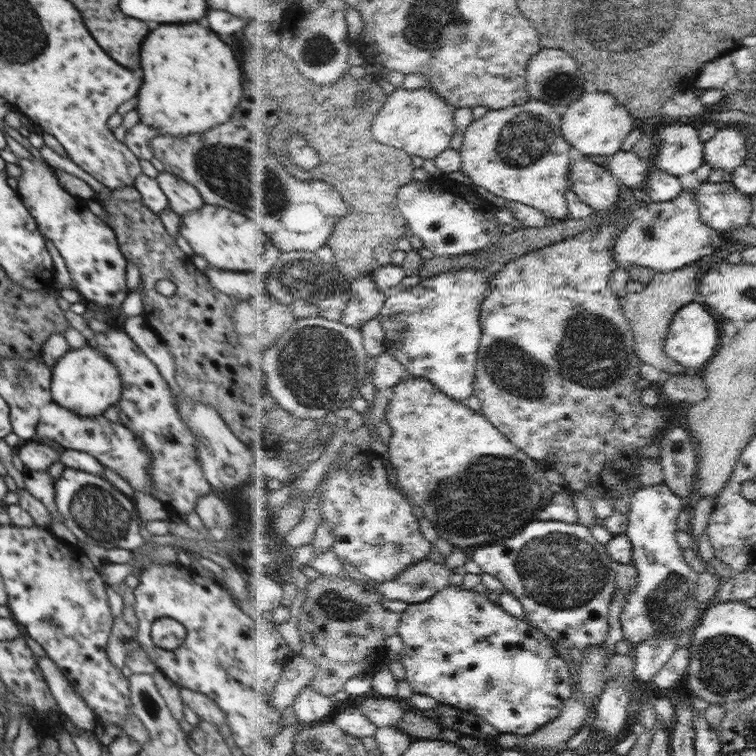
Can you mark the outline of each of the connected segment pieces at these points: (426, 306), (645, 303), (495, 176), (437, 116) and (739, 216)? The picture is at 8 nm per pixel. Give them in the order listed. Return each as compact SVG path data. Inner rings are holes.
M420 268L420 282L412 288L393 290L380 314L389 336L389 350L407 366L409 377L428 378L448 396L460 401L476 392L484 334L480 310L492 290L488 282L494 278L487 271L463 269L422 278Z
M692 264L676 270L676 273L658 273L655 280L642 293L628 294L625 299L627 316L636 332L636 352L645 364L650 364L670 374L688 372L676 358L672 358L666 350L666 341L670 335L672 321L686 305L690 305L699 298L701 276L698 264Z
M534 98L523 105L502 110L490 109L484 118L475 120L465 133L465 141L460 149L463 172L474 180L476 186L483 186L505 200L536 207L551 218L566 219L570 215L567 192L577 152L564 137L563 115L552 103Z
M403 86L396 88L387 102L373 125L373 132L380 142L407 150L413 156L424 159L437 159L450 149L454 134L459 131L456 122L458 108L440 93L430 87L410 90Z
M732 181L701 182L696 188L696 202L699 204L699 214L703 221L719 232L748 224L752 214L752 198L750 198L750 195L740 192Z

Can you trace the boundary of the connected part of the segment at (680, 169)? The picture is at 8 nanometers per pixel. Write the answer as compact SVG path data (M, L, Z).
M672 123L656 134L660 143L654 164L676 176L696 172L704 164L704 143L692 124Z

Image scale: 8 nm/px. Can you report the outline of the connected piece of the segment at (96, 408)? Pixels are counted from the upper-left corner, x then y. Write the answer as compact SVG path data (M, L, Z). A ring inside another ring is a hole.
M86 345L85 347L78 347L70 349L57 359L54 368L52 368L51 376L51 397L55 403L64 407L65 409L72 410L84 417L94 417L98 414L103 414L108 407L116 405L120 400L122 394L122 377L120 371L116 369L116 365L104 355L100 353L96 347Z

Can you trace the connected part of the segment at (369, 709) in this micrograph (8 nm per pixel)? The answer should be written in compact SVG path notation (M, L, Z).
M380 694L368 696L368 699L360 703L358 707L379 727L399 726L407 716L407 712L402 708L400 702Z

